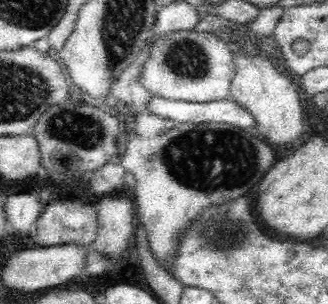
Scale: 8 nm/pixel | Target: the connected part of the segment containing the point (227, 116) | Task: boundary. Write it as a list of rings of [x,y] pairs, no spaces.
[[[151,96],[152,99],[139,99],[138,105],[160,116],[178,123],[230,123],[236,127],[254,128],[254,117],[236,104],[233,97],[208,103],[192,103],[184,100],[166,99]]]

